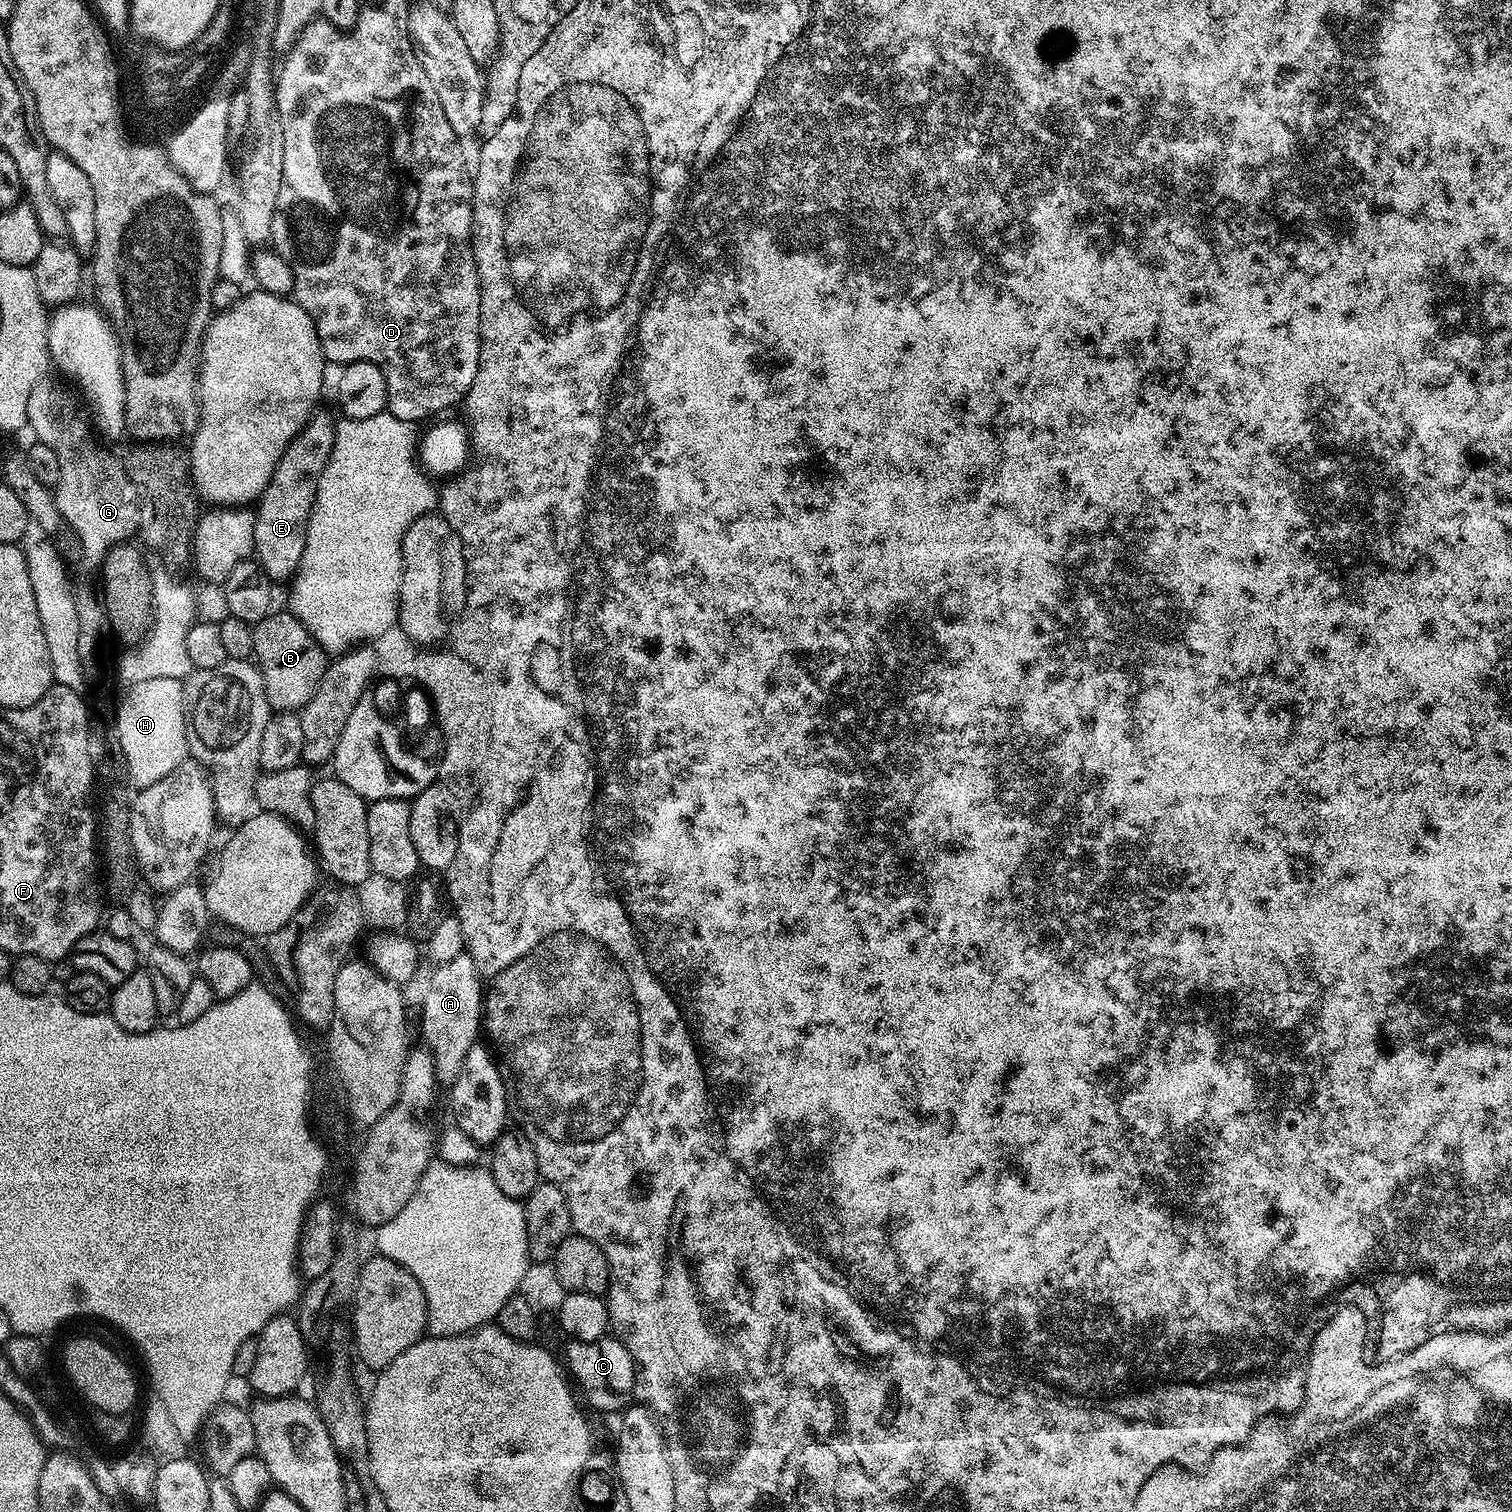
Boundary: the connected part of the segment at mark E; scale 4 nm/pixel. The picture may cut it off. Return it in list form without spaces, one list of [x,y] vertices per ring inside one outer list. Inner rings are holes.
[[[323,410],[317,411],[308,424],[292,439],[255,509],[254,549],[255,559],[270,579],[288,582],[300,568],[306,550],[308,523],[312,507],[316,504],[318,482],[334,444],[336,424]]]

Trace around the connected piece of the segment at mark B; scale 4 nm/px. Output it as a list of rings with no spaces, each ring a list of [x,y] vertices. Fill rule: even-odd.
[[[288,610],[262,618],[262,622],[254,625],[252,637],[252,655],[262,674],[269,709],[273,713],[299,713],[310,702],[310,698],[314,698],[328,669],[329,653],[313,638],[308,627]]]

